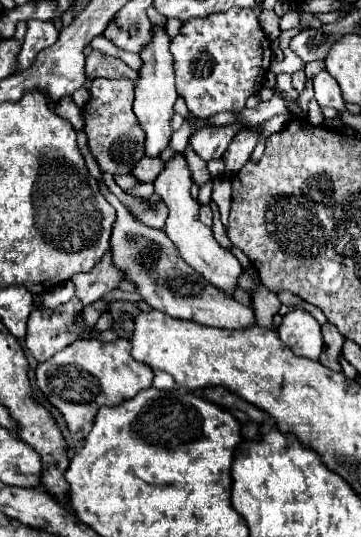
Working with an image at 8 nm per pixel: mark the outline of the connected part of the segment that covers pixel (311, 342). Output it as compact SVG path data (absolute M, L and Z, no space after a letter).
M291 309L283 315L283 323L277 329L281 341L299 357L319 359L323 351L321 325L303 309Z

